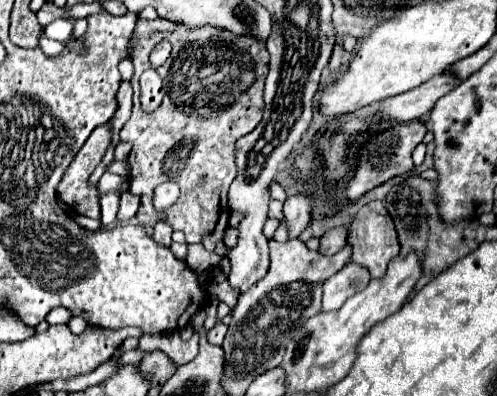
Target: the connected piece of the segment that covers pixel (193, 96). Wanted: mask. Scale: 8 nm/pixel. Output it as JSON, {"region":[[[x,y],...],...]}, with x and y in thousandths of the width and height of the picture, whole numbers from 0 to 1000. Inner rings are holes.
{"region":[[[316,45],[276,56],[260,131],[272,167],[264,197],[272,227],[268,288],[243,323],[239,348],[268,364],[256,409],[264,414],[260,485],[284,505],[276,561],[312,571],[312,561],[336,556],[348,581],[372,591],[376,611],[400,611],[412,631],[433,636],[433,621],[453,606],[461,576],[457,475],[477,439],[469,369],[477,348],[493,343],[525,308],[529,288],[529,212],[541,162],[533,106],[509,91],[465,91],[465,81],[445,81],[425,66],[368,71],[368,61],[348,61],[348,51]],[[308,76],[320,86],[304,91]],[[320,101],[336,101],[348,116],[340,152],[312,172],[332,212],[332,253],[316,278],[292,288],[280,253],[280,192],[304,172],[292,116],[304,121]],[[469,162],[481,162],[481,197],[465,187]],[[400,444],[412,444],[408,475],[396,475]],[[348,449],[364,475],[360,505],[340,530],[312,535],[304,520],[308,475],[332,455],[348,460]]]}

